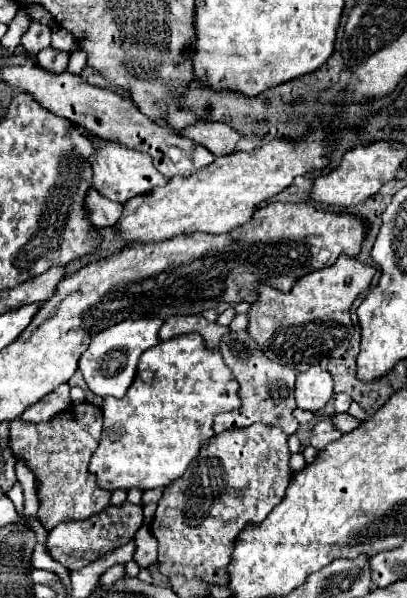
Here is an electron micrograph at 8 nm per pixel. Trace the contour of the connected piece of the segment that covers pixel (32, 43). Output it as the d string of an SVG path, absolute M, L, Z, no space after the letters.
M31 20L29 28L27 28L25 34L21 36L21 46L23 46L23 50L25 50L29 56L37 56L43 48L49 46L49 36L51 36L49 26Z

